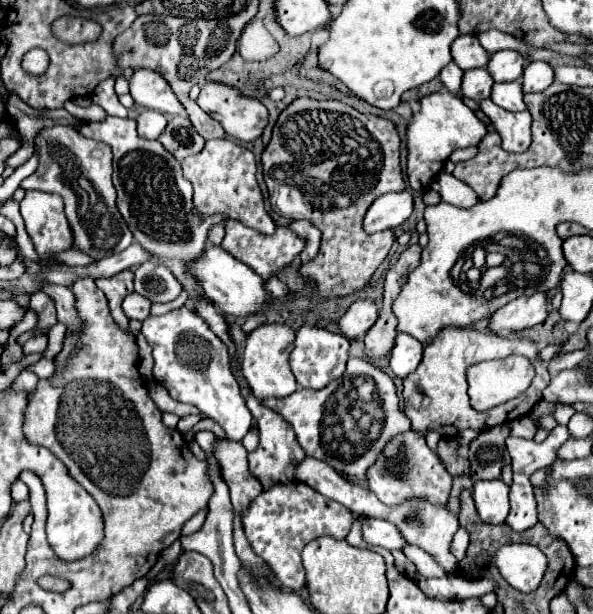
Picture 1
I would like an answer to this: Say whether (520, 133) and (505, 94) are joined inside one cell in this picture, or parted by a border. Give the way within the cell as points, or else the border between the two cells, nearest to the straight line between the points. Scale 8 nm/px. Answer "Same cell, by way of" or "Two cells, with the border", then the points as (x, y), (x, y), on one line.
Two cells, with the border (490, 98), (494, 103), (496, 103), (497, 106), (503, 107), (505, 110), (508, 111), (520, 112), (527, 110)

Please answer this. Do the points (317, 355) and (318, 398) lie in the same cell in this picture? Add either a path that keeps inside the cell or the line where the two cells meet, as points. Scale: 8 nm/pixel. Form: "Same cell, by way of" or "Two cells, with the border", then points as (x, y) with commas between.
Two cells, with the border (300, 387), (306, 389), (320, 390), (324, 387), (327, 387), (332, 381), (338, 380), (339, 378), (343, 378)

